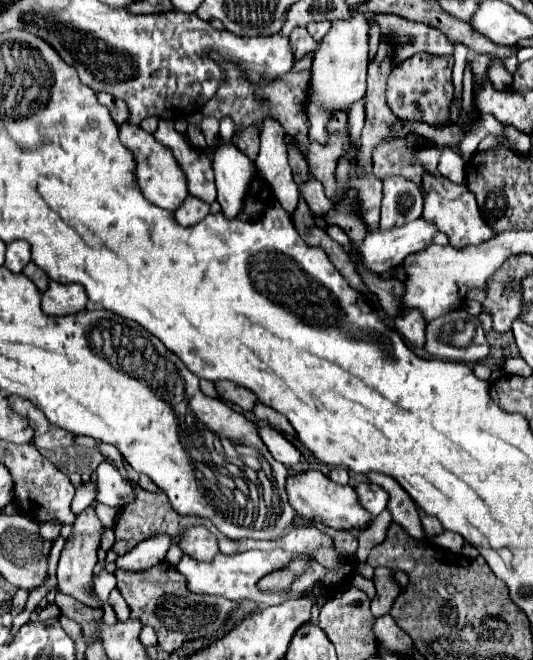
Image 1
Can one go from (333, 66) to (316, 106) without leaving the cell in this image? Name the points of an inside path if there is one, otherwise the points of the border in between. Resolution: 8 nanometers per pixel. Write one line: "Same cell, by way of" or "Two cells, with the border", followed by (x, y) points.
Same cell, by way of (330, 86)

